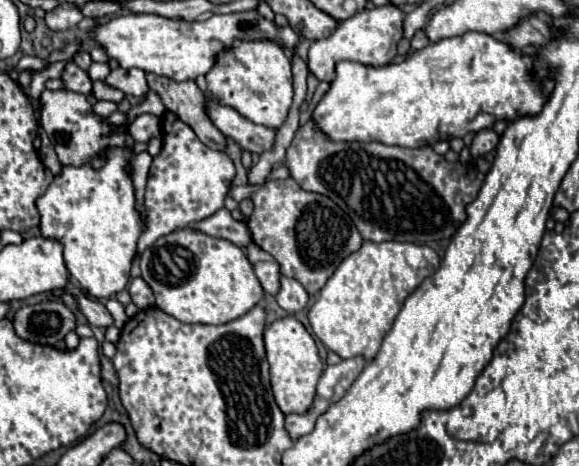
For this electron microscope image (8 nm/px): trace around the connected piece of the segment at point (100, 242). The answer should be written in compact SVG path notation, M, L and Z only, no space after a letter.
M111 147L111 151L103 155L105 163L101 169L93 169L91 165L63 165L45 195L35 201L41 217L41 237L55 239L63 245L69 275L95 299L113 297L127 287L137 239L143 231L129 173L133 155L135 151L131 147Z

